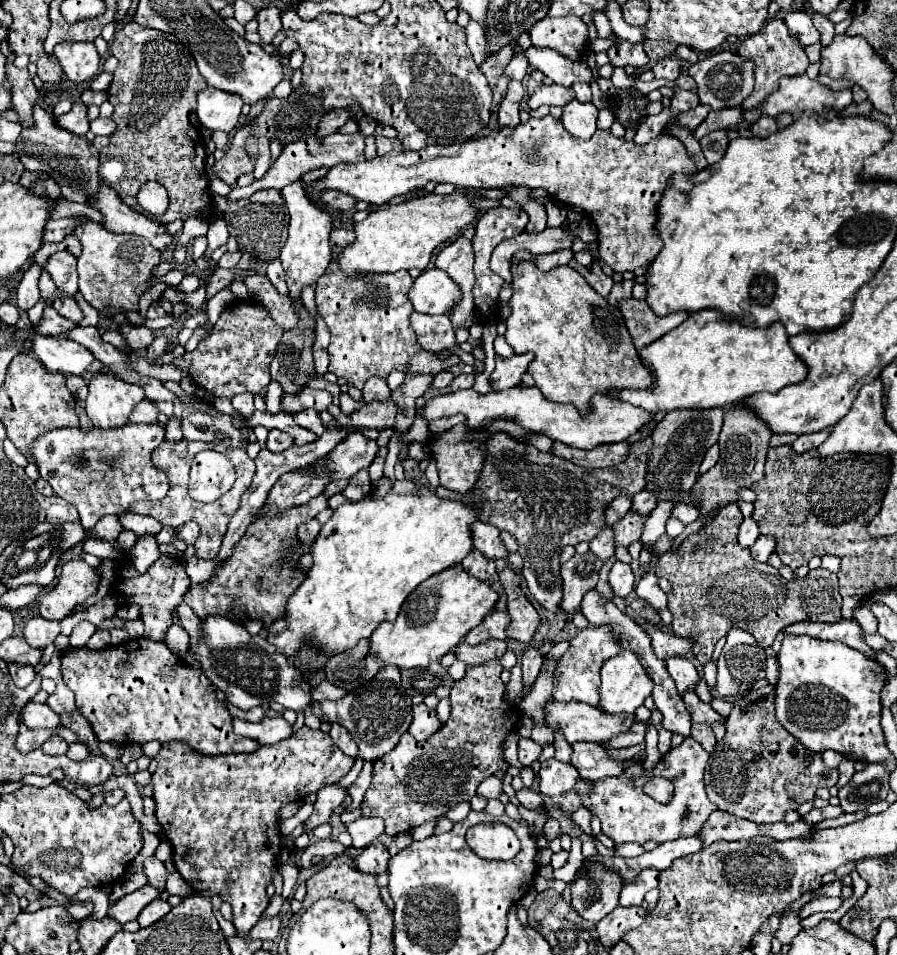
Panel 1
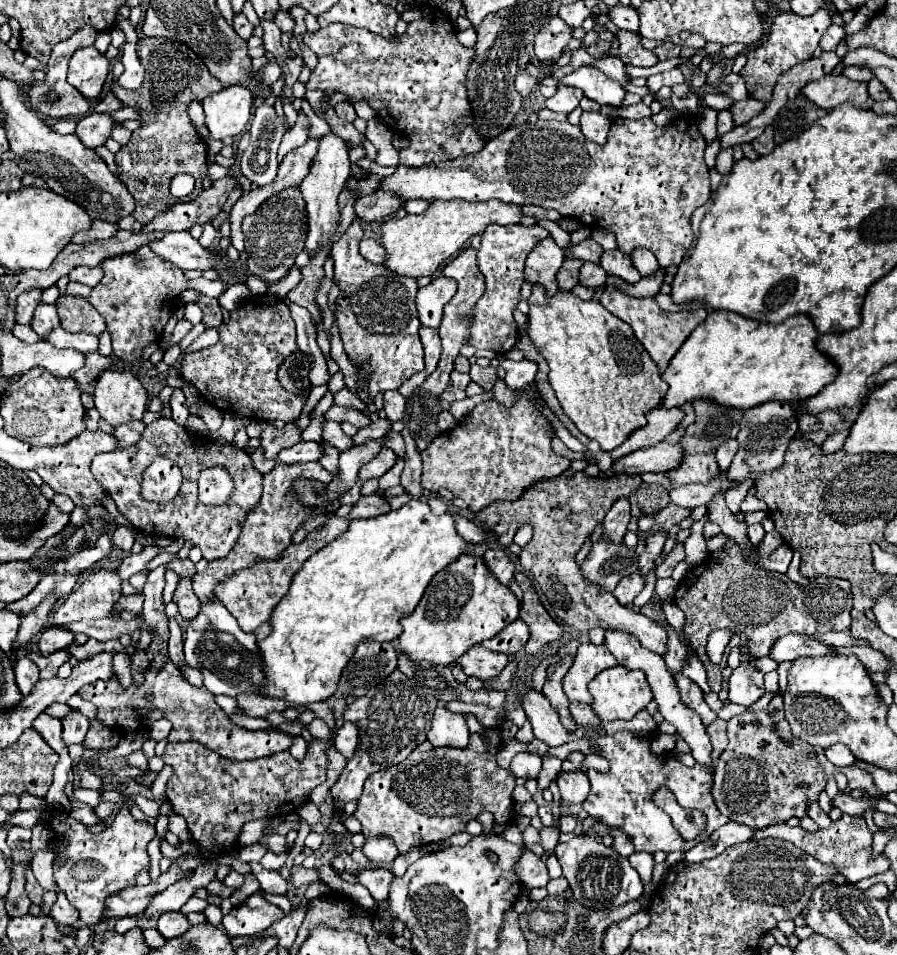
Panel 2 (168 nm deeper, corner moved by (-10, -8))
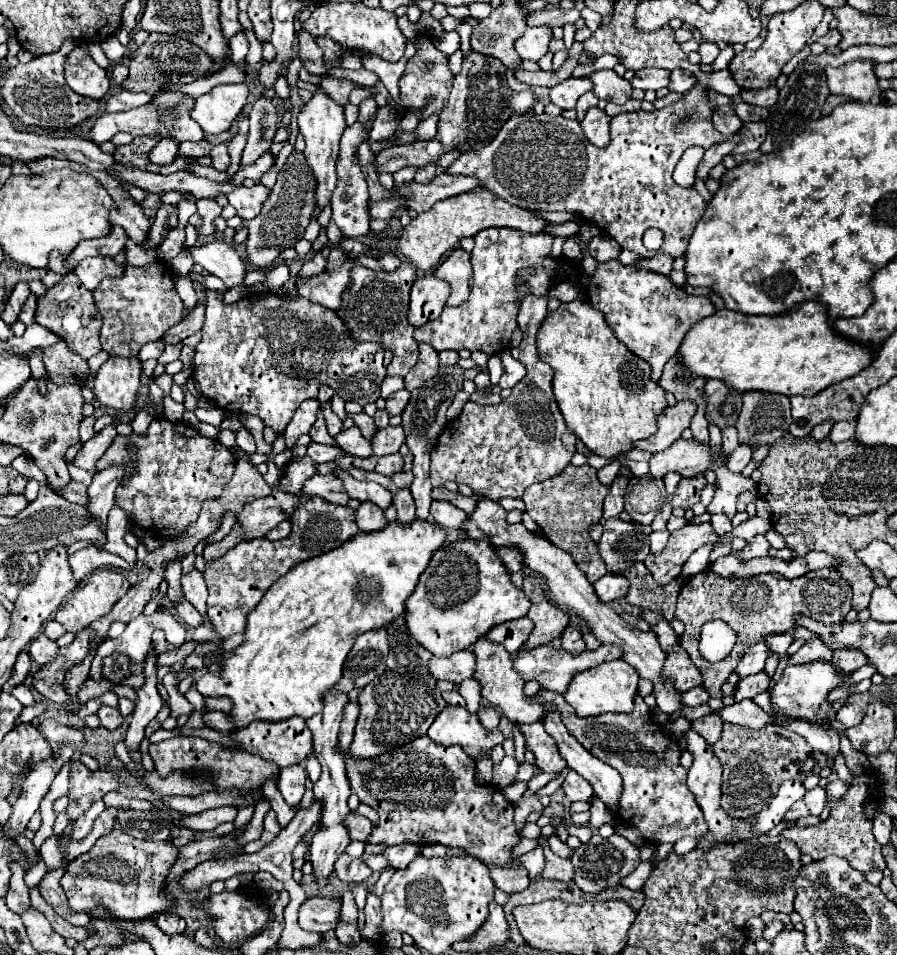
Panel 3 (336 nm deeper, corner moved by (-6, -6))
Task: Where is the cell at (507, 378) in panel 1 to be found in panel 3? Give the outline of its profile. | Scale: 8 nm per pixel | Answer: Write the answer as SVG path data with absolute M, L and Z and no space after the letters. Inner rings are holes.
M504 349L504 353L500 353L500 361L502 361L502 367L504 367L504 373L502 373L502 379L500 379L500 387L514 387L516 383L520 383L526 375L526 369L520 361L516 361L512 355L510 355L510 349Z

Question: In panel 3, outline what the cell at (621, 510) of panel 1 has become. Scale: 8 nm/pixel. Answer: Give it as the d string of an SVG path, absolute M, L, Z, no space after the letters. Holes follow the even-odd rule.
M652 475L630 479L624 495L624 505L632 521L650 525L664 503L666 503L666 489L662 479L656 479Z

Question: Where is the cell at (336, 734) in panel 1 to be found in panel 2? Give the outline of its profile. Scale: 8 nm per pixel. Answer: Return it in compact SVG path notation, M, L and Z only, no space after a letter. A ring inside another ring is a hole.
M344 723L338 731L336 731L336 737L334 737L334 747L346 757L346 759L352 759L354 757L354 751L356 751L356 745L358 745L358 727L354 723Z

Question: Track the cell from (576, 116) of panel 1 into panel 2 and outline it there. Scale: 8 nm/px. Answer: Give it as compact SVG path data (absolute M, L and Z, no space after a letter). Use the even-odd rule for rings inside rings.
M582 113L580 129L586 139L596 141L598 145L604 145L608 137L608 129L610 129L610 119L600 113Z

